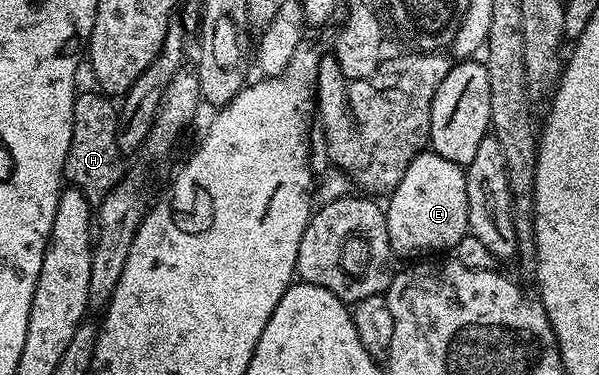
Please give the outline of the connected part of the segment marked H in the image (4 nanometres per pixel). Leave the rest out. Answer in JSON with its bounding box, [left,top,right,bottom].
[64,91,123,202]

